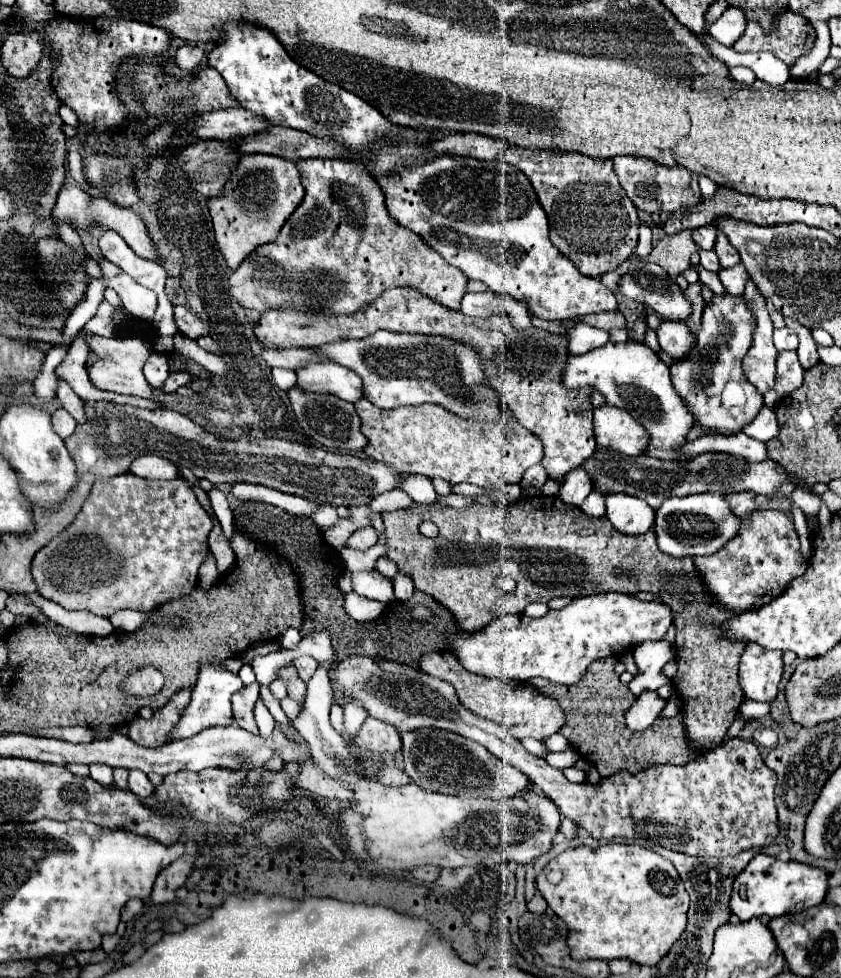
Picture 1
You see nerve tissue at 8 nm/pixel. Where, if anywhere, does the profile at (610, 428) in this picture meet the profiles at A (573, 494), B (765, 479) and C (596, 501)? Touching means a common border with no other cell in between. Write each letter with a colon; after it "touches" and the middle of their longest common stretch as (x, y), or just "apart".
A: apart
B: touches (620, 452)
C: apart

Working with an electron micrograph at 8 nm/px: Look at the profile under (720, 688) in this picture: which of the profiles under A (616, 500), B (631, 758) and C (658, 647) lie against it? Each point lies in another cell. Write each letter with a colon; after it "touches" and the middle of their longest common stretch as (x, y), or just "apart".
A: touches (623, 532)
B: touches (686, 735)
C: touches (674, 651)

